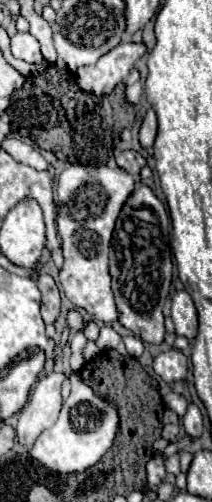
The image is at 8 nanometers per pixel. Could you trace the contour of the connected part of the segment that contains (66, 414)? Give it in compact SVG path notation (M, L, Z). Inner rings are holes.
M71 374L69 380L71 380L71 394L63 402L59 420L39 436L39 440L33 444L29 452L33 460L37 460L41 466L57 474L83 472L95 462L99 462L101 456L111 448L119 424L115 406L93 396L91 388L85 386L77 374Z

